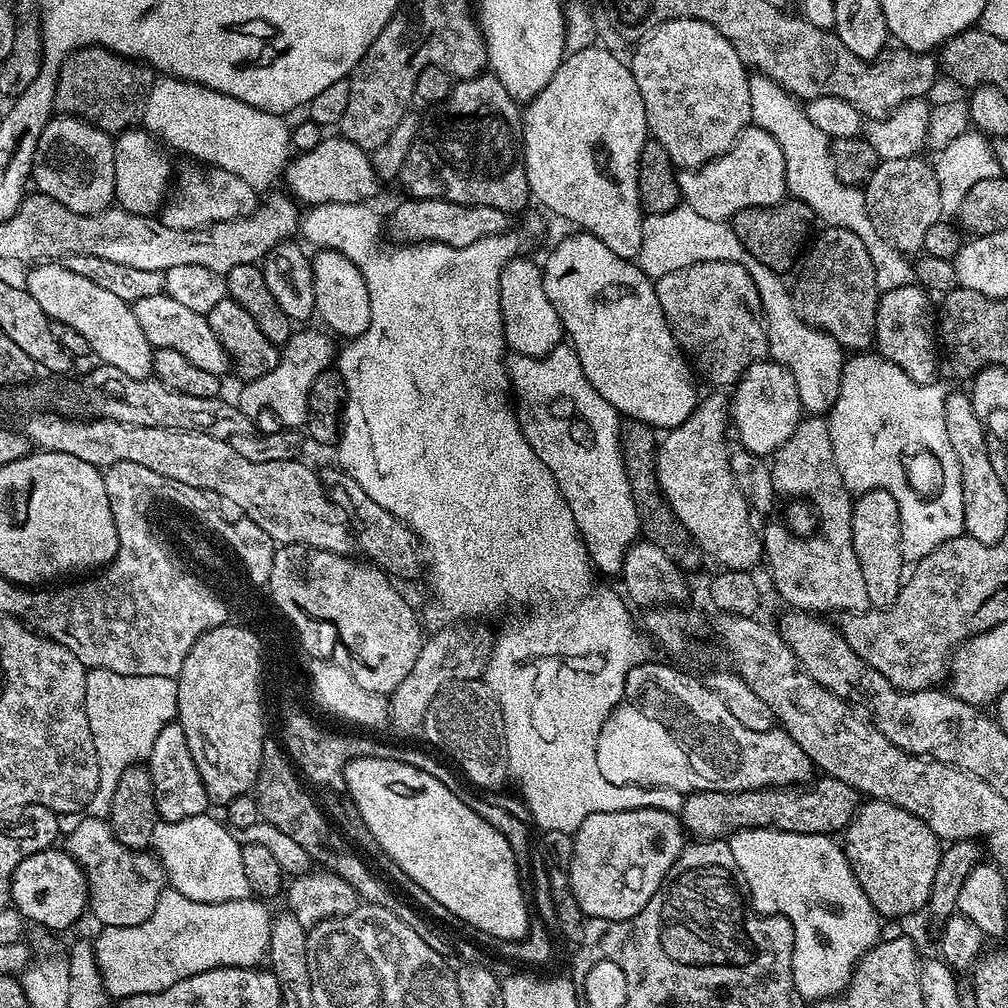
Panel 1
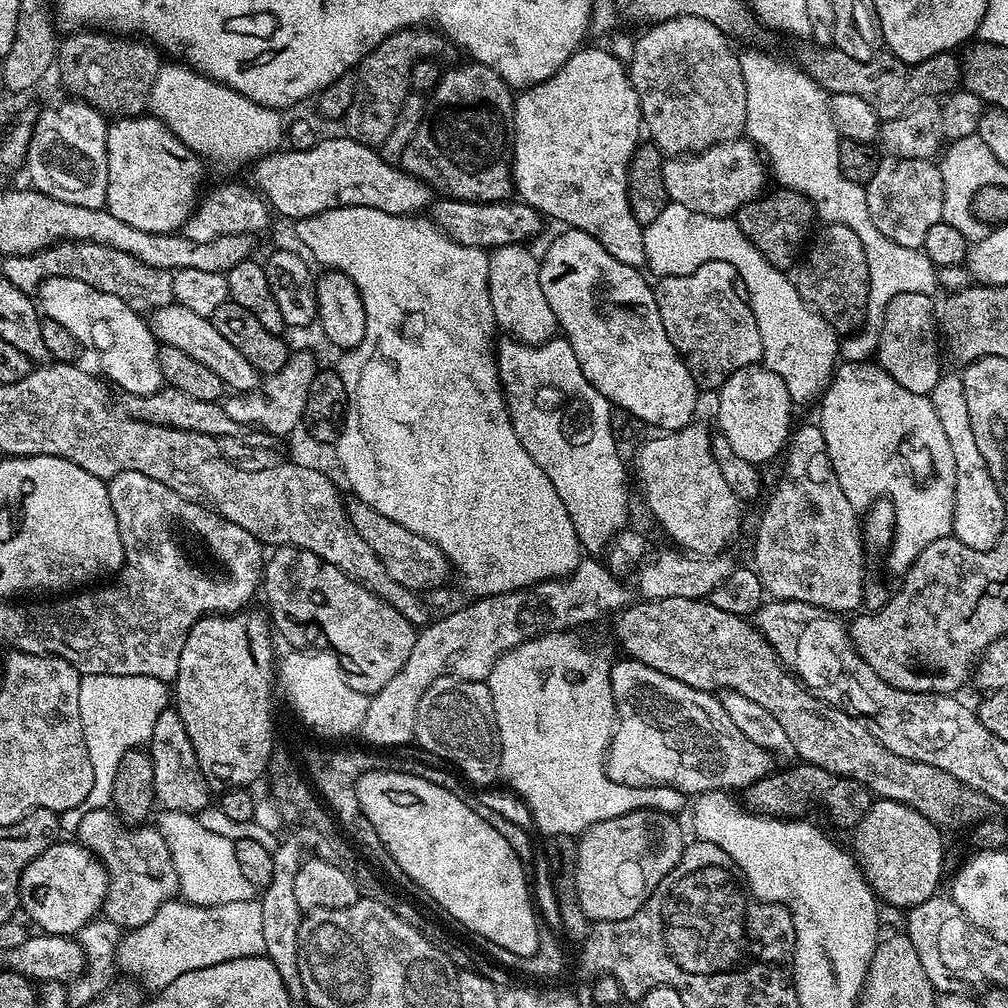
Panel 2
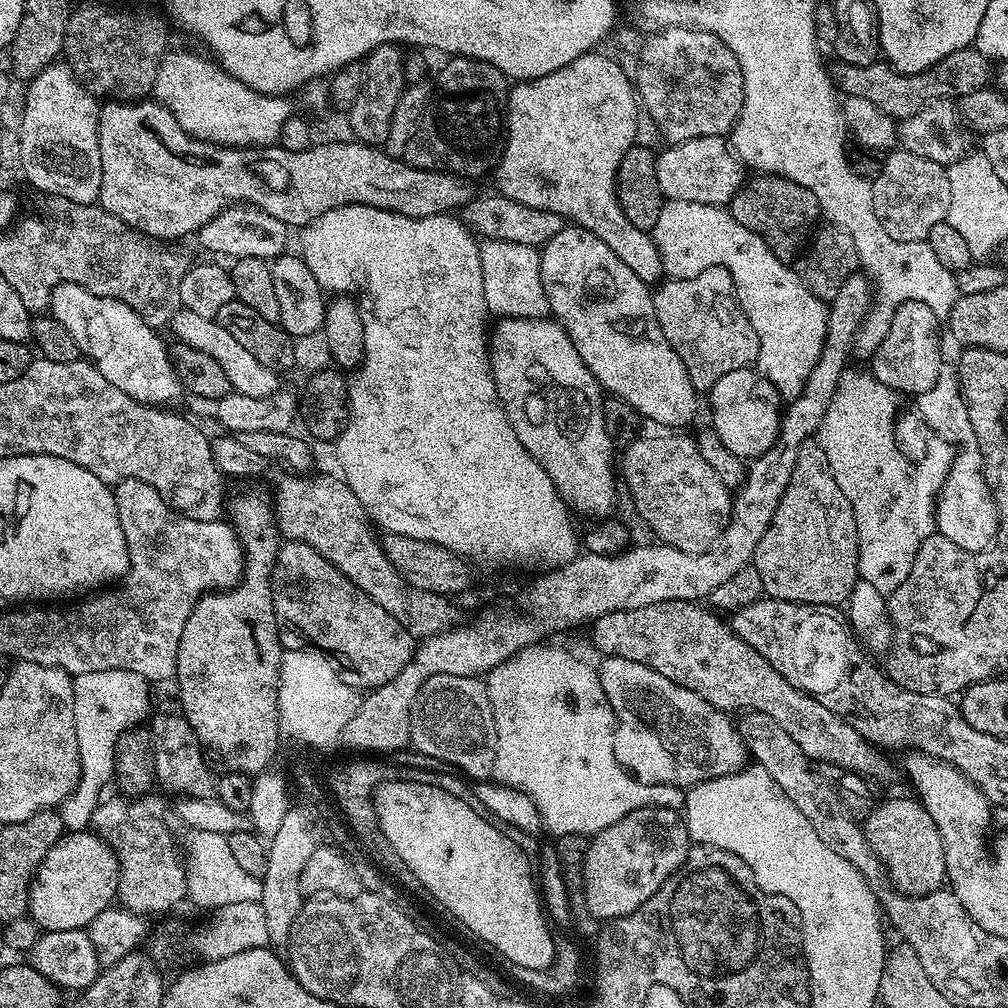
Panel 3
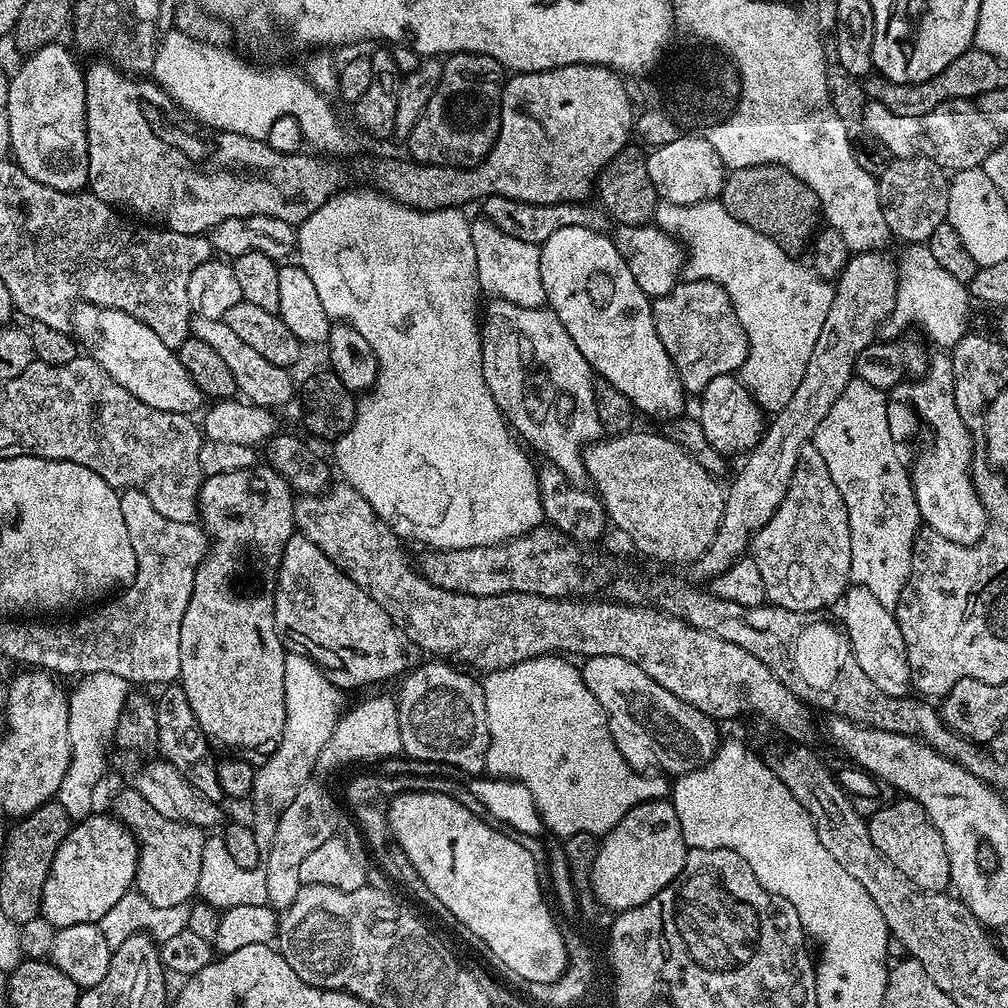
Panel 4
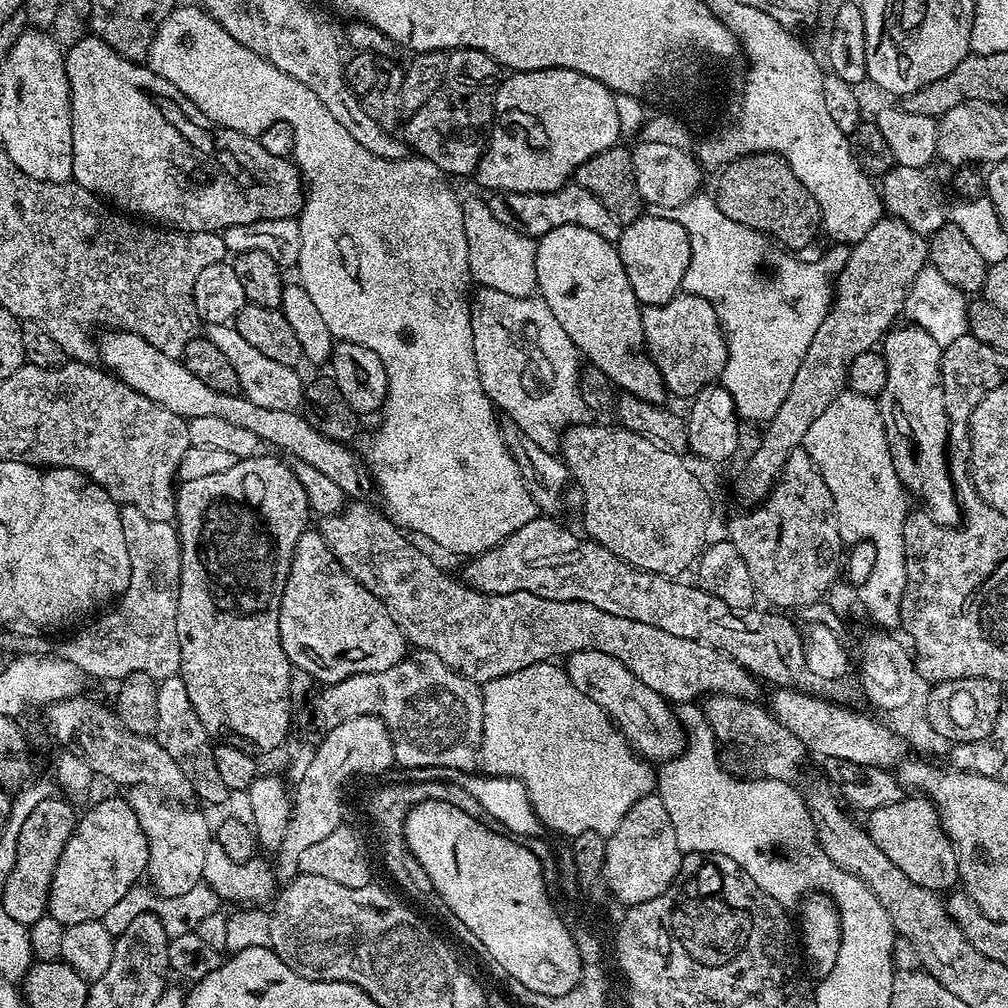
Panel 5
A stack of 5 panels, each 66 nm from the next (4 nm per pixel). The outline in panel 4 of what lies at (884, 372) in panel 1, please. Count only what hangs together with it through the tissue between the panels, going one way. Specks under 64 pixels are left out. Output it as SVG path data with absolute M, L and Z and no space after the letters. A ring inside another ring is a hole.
M853 378L846 390L838 394L838 402L830 406L826 418L822 418L814 443L818 454L822 454L826 470L830 470L830 478L834 478L834 486L838 486L838 494L842 494L842 502L846 506L850 524L851 583L866 587L882 602L882 606L892 610L895 609L900 592L910 578L912 547L916 534L922 527L922 521L909 469L906 464L896 464L896 456L892 456L892 448L888 448L888 428L884 428L884 416L890 410L887 398L883 391Z

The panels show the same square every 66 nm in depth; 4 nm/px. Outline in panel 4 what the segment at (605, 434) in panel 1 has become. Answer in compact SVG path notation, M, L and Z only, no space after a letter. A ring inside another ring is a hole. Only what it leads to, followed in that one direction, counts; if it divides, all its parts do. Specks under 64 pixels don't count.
M492 300L489 305L482 316L480 341L482 374L486 374L486 386L490 386L494 402L498 402L500 413L508 421L513 433L533 453L541 452L543 459L553 464L569 482L583 481L586 476L584 449L602 436L592 368L578 351L578 346L574 346L574 338L566 334L566 326L558 322L558 314L554 314L551 308L514 306L505 300Z

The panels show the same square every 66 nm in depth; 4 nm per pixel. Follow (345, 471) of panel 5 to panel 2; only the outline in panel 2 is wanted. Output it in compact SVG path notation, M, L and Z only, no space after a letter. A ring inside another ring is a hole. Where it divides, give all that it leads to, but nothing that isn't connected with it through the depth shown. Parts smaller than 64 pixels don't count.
M55 276L41 282L38 289L38 307L47 319L66 326L66 330L70 330L70 334L74 334L74 338L78 338L78 342L85 349L93 348L94 351L104 355L105 373L103 372L103 375L113 385L116 383L121 388L121 393L130 396L149 396L165 387L162 366L158 364L156 335L152 332L149 321L141 313L126 306L126 302L122 302L122 298L118 298L114 294L106 294L78 278Z

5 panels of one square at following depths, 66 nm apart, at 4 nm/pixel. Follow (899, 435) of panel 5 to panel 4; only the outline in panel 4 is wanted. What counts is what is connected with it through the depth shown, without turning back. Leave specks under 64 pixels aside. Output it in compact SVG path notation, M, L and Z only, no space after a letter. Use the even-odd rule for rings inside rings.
M936 354L928 361L928 368L919 378L913 379L908 388L908 400L911 411L920 416L923 427L932 431L932 449L911 469L912 489L918 502L921 521L932 528L942 538L950 538L950 542L959 544L977 544L988 525L988 511L980 499L972 468L972 436L968 433L969 421L960 413L954 398L954 374L952 358L948 354Z

